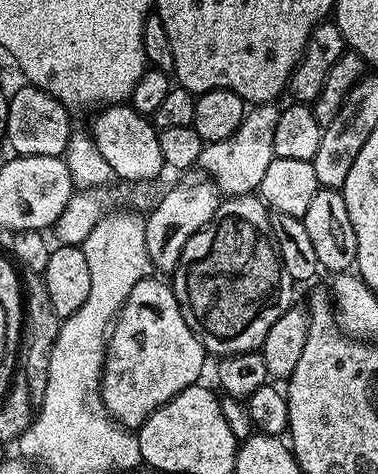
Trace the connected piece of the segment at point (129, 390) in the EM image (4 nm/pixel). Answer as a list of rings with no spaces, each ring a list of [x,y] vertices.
[[[148,278],[133,286],[111,326],[103,361],[103,405],[123,427],[132,430],[138,430],[181,390],[200,383],[203,363],[209,359],[207,349],[181,314],[174,287],[163,280]]]

